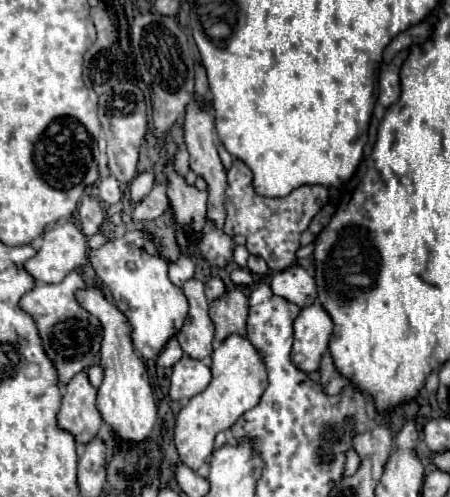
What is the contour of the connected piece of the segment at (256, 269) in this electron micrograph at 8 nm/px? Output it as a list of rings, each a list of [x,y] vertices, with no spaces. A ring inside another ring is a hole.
[[[250,256],[248,258],[248,268],[250,268],[252,274],[258,274],[258,276],[264,276],[268,272],[268,266],[260,256]]]

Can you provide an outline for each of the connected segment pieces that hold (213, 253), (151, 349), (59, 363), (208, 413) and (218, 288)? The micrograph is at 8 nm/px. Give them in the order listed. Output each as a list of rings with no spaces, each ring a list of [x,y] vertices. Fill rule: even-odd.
[[[208,222],[206,232],[202,232],[202,238],[196,244],[196,250],[214,266],[226,266],[232,260],[234,242],[230,236],[226,236],[222,230],[214,228],[214,224]]]
[[[150,228],[132,230],[120,238],[106,242],[98,250],[90,250],[88,254],[96,276],[112,294],[118,310],[128,318],[128,324],[132,326],[134,348],[144,358],[156,358],[166,342],[180,332],[188,316],[188,300],[182,294],[182,288],[170,282],[168,262],[160,254],[160,244],[154,242],[152,234],[154,232]],[[128,262],[134,262],[136,270],[128,270]]]
[[[70,272],[58,284],[36,284],[34,290],[22,296],[20,306],[36,320],[40,338],[44,342],[46,354],[54,360],[60,384],[70,382],[78,372],[86,370],[94,360],[98,362],[100,344],[102,344],[102,324],[90,312],[86,312],[76,300],[76,290],[86,288],[86,282],[80,272]]]
[[[230,334],[212,352],[210,368],[212,368],[212,382],[208,384],[206,390],[188,400],[188,404],[176,416],[176,428],[174,428],[174,442],[178,454],[182,462],[194,470],[198,470],[212,456],[214,436],[222,430],[232,428],[234,422],[244,414],[244,410],[254,408],[268,384],[268,368],[260,352],[248,340],[248,336]]]
[[[210,278],[208,282],[206,282],[206,296],[208,296],[208,300],[212,302],[212,300],[216,300],[218,296],[222,296],[222,292],[224,292],[226,288],[224,288],[224,282],[222,282],[222,278]]]

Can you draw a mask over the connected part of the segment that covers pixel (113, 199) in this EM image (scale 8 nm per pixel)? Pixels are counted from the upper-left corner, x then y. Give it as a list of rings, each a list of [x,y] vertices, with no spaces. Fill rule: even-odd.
[[[106,176],[98,182],[98,190],[100,190],[100,196],[106,204],[116,204],[120,202],[122,198],[122,190],[120,190],[120,184],[114,176]]]

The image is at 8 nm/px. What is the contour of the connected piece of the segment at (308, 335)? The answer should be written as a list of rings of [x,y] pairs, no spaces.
[[[314,302],[300,312],[298,320],[294,322],[292,362],[302,372],[318,372],[320,358],[328,348],[332,328],[332,318],[320,302]]]

